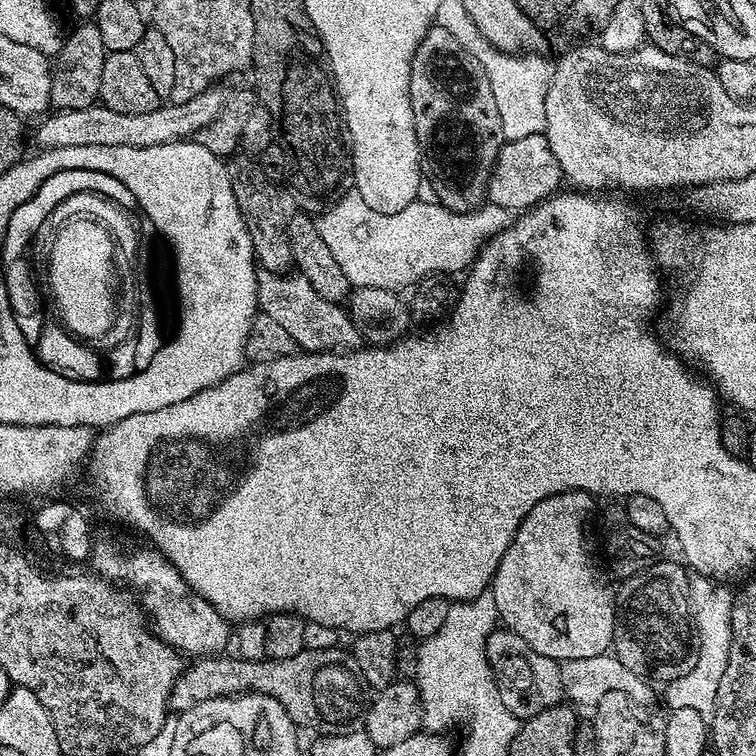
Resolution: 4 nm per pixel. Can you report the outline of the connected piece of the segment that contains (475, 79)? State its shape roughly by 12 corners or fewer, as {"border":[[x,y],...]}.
{"border":[[433,26],[410,66],[420,170],[479,209],[506,141],[490,78]]}

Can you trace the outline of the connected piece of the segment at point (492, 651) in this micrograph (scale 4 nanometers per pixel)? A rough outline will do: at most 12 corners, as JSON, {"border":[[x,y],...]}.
{"border":[[497,627],[486,658],[520,721],[565,699],[560,664]]}

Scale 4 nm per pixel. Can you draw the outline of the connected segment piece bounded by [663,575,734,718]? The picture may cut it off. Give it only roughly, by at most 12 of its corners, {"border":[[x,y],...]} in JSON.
{"border":[[688,582],[696,661],[663,685],[671,710],[711,717],[730,662],[727,583]]}

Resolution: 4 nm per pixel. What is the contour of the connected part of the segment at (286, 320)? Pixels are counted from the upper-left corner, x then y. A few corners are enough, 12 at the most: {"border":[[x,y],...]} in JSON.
{"border":[[261,271],[259,311],[304,352],[351,352],[347,311],[299,274]]}

